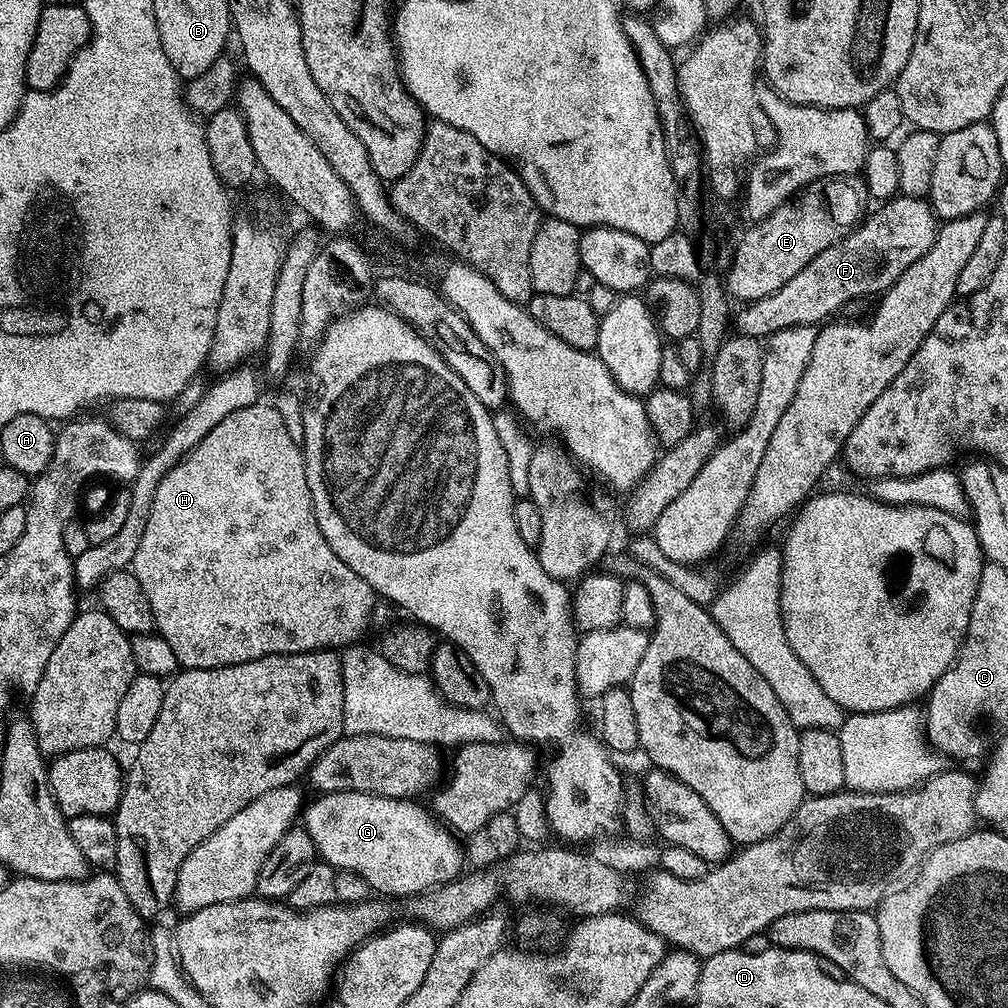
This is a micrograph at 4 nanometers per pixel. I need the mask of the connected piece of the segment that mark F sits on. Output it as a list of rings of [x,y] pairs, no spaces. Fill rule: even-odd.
[[[897,195],[881,203],[877,212],[869,211],[862,223],[843,236],[834,246],[822,250],[786,286],[766,294],[760,300],[745,303],[730,324],[737,336],[767,338],[778,330],[795,324],[815,324],[827,321],[843,304],[859,296],[879,297],[907,268],[936,241],[938,217],[927,199],[919,200]]]

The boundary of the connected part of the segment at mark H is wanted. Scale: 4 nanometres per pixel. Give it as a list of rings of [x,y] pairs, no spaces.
[[[257,402],[246,406],[246,410],[234,410],[234,414],[230,414],[230,418],[218,422],[218,426],[214,426],[214,430],[210,430],[210,434],[206,434],[206,438],[202,438],[202,442],[198,442],[198,446],[193,452],[181,458],[176,466],[164,478],[162,482],[158,482],[158,492],[154,494],[154,506],[150,506],[150,518],[146,522],[146,530],[142,530],[142,542],[138,542],[138,554],[134,554],[130,571],[138,578],[138,582],[142,586],[142,590],[148,599],[150,610],[154,614],[154,622],[156,623],[155,631],[166,642],[166,646],[170,646],[170,650],[174,650],[174,658],[177,665],[181,669],[185,668],[221,668],[222,666],[234,666],[242,662],[250,662],[257,660],[263,656],[277,656],[278,654],[290,654],[291,652],[319,652],[321,650],[343,650],[349,646],[355,645],[356,640],[368,628],[368,623],[372,620],[372,607],[378,604],[378,597],[373,592],[361,576],[354,574],[354,570],[350,570],[350,566],[346,566],[346,562],[342,562],[342,558],[338,558],[338,554],[334,554],[334,550],[330,550],[330,542],[326,542],[326,538],[322,538],[322,534],[318,530],[318,522],[314,514],[314,506],[310,498],[310,486],[306,482],[306,466],[304,465],[304,449],[301,445],[294,442],[294,438],[290,438],[290,434],[286,431],[286,426],[282,422],[282,414],[278,414],[278,410],[271,403]]]

